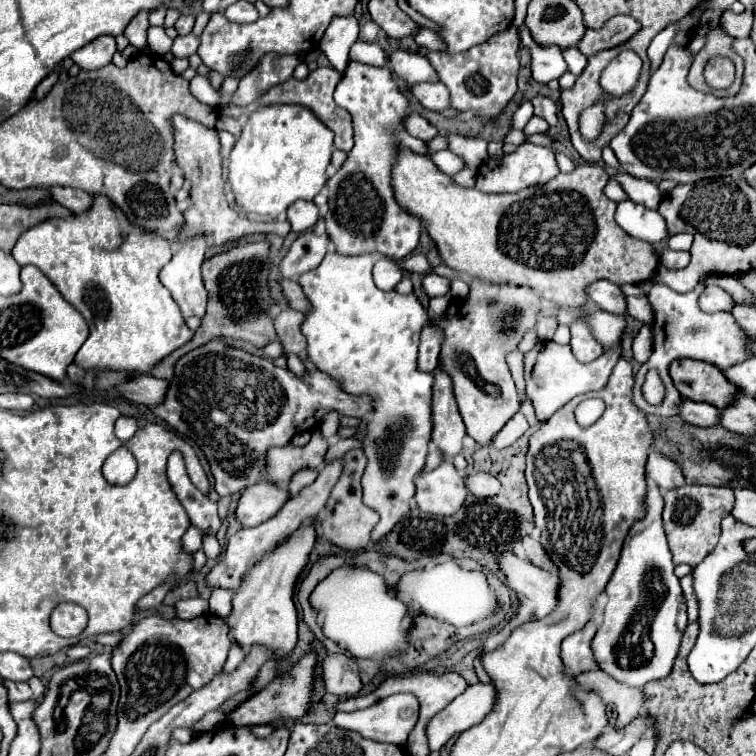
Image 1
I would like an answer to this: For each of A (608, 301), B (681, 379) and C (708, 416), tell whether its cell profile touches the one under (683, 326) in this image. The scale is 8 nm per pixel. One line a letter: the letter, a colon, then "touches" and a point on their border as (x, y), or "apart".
A: apart
B: touches (692, 358)
C: touches (679, 406)

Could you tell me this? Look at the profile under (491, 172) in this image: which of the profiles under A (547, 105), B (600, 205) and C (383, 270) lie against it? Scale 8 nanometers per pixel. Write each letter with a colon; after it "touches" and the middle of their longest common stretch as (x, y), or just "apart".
A: apart
B: touches (515, 191)
C: apart

